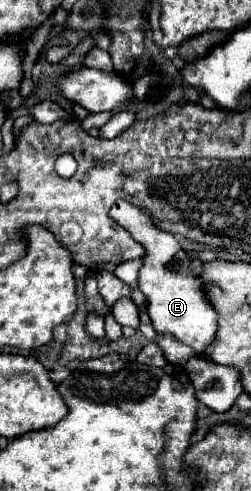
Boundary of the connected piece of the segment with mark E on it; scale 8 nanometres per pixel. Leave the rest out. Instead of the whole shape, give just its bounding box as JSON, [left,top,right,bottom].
[110,200,218,354]

